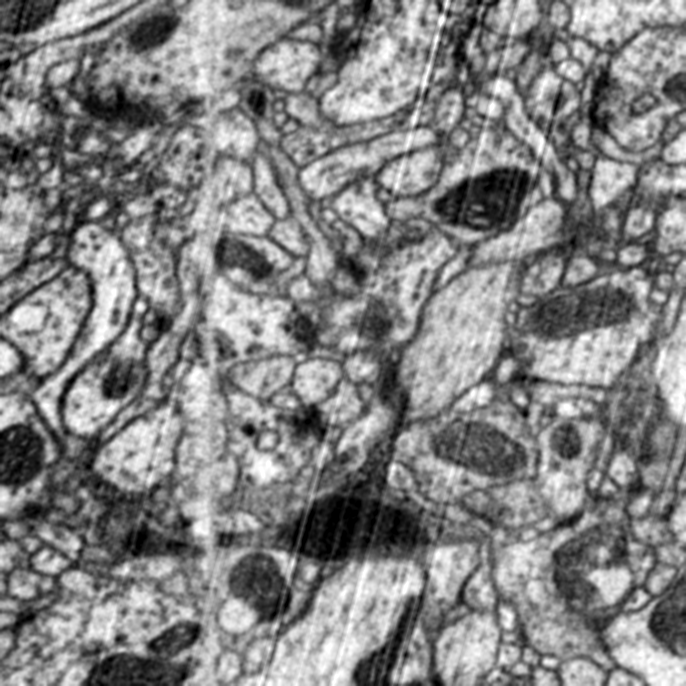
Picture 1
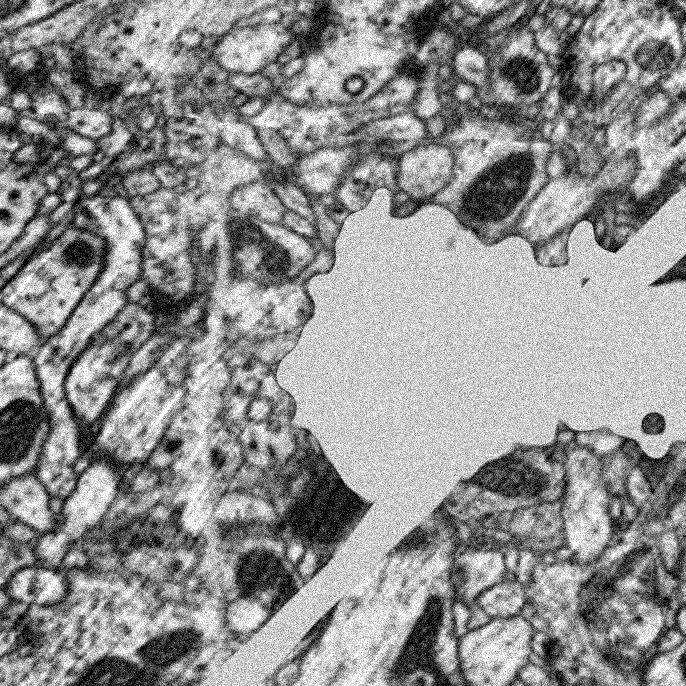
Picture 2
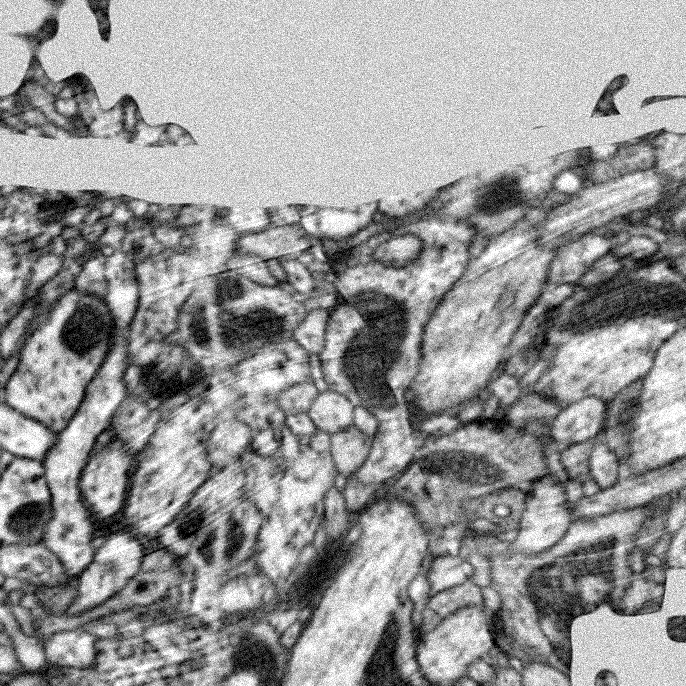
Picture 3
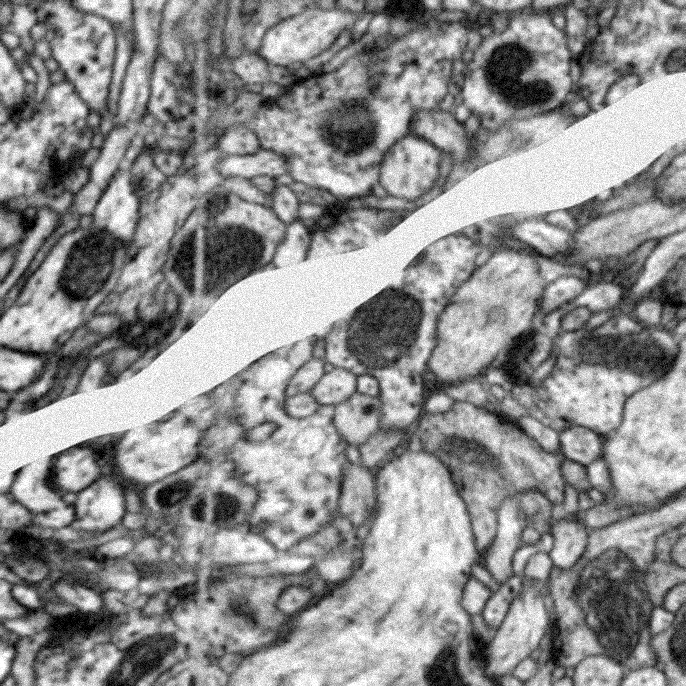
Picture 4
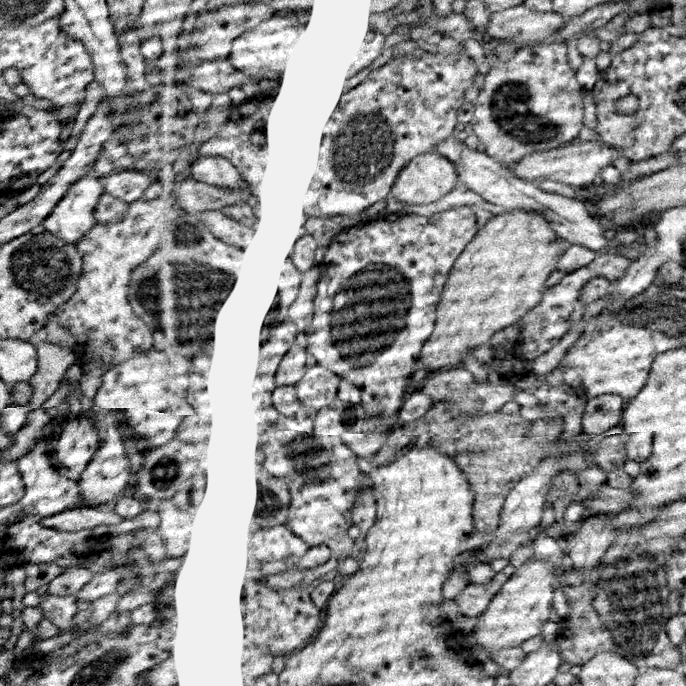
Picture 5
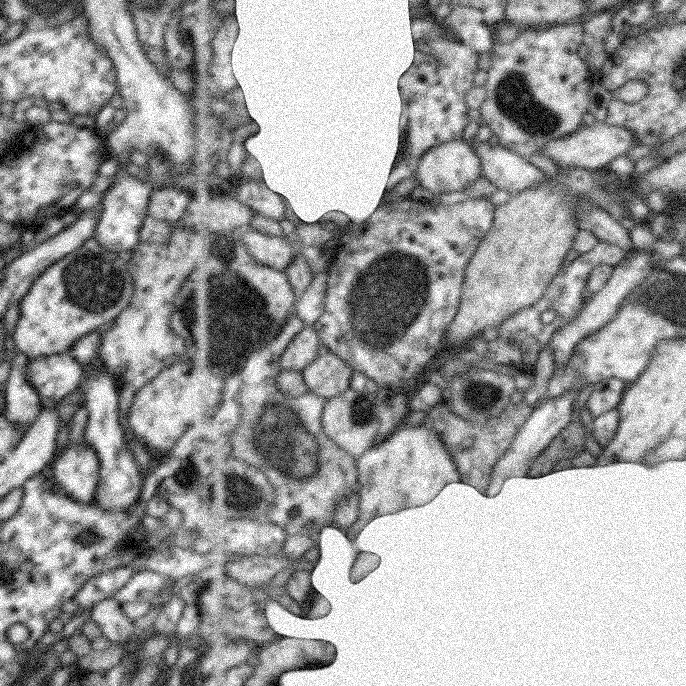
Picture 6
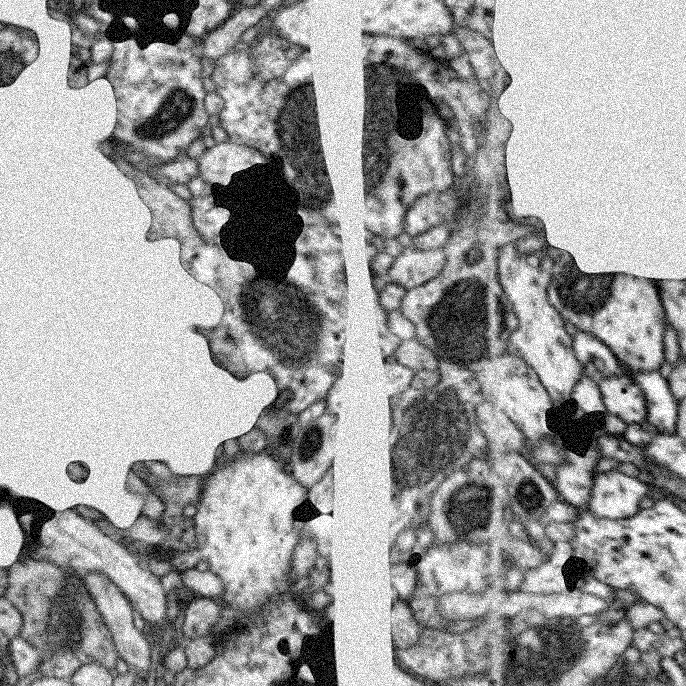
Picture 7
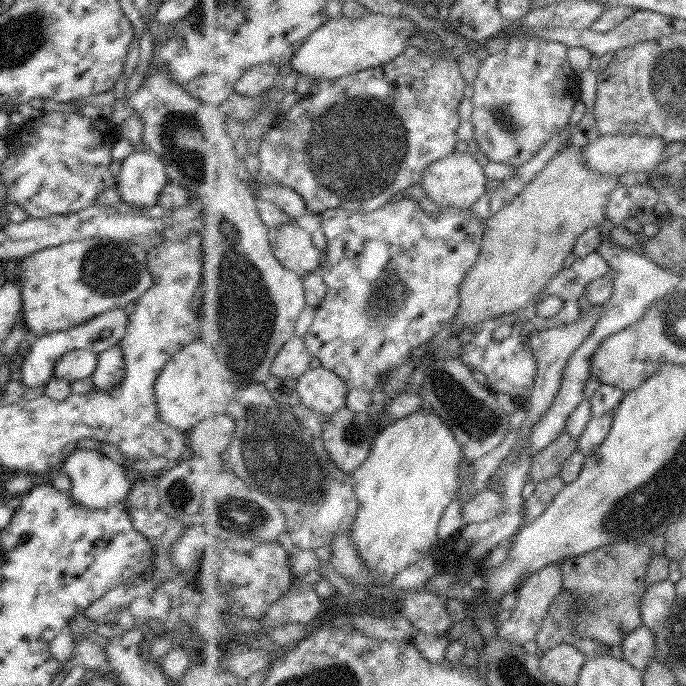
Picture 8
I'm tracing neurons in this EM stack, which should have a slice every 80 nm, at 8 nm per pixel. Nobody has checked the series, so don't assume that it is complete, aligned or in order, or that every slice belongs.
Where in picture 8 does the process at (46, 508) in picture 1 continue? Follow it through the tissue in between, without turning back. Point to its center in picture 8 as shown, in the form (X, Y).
(106, 330)

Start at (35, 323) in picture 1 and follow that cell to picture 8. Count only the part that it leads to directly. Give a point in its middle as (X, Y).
(63, 286)

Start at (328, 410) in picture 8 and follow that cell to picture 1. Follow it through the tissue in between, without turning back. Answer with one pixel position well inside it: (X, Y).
(315, 381)

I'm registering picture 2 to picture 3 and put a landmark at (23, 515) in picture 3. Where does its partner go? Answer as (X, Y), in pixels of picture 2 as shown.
(13, 423)

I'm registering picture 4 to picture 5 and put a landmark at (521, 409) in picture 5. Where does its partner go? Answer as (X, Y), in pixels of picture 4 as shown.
(519, 424)

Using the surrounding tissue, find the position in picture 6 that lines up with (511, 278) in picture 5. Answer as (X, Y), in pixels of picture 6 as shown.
(525, 265)

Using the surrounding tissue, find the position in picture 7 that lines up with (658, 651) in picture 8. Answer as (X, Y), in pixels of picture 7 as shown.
(2, 671)

